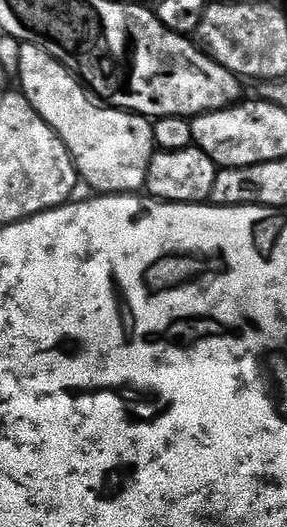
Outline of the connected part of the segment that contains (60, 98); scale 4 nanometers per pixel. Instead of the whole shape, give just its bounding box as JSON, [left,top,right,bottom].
[18,43,157,195]

